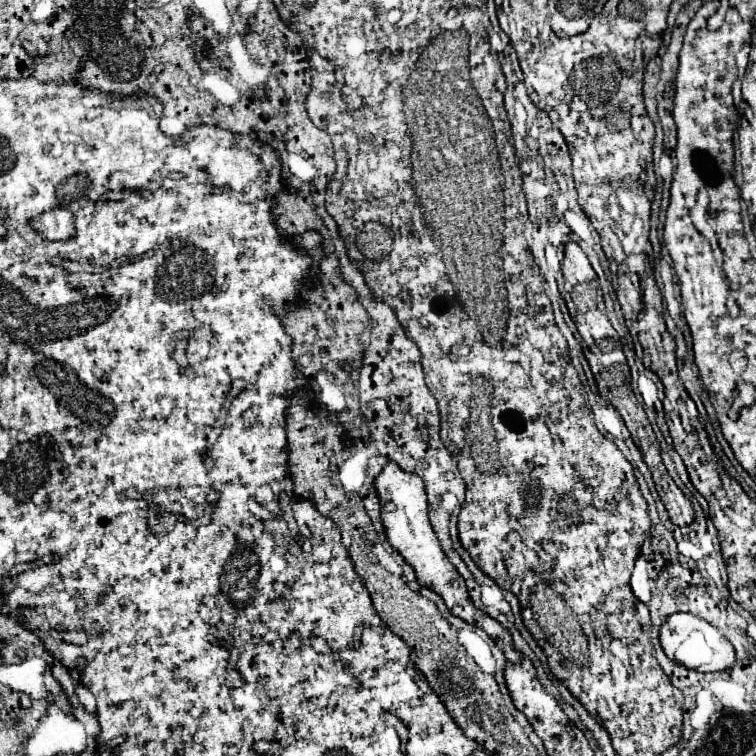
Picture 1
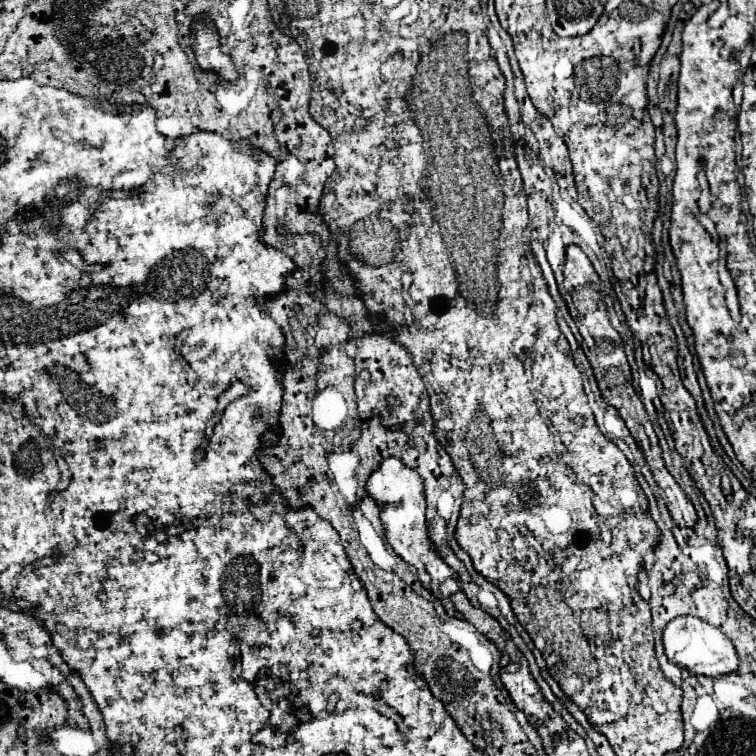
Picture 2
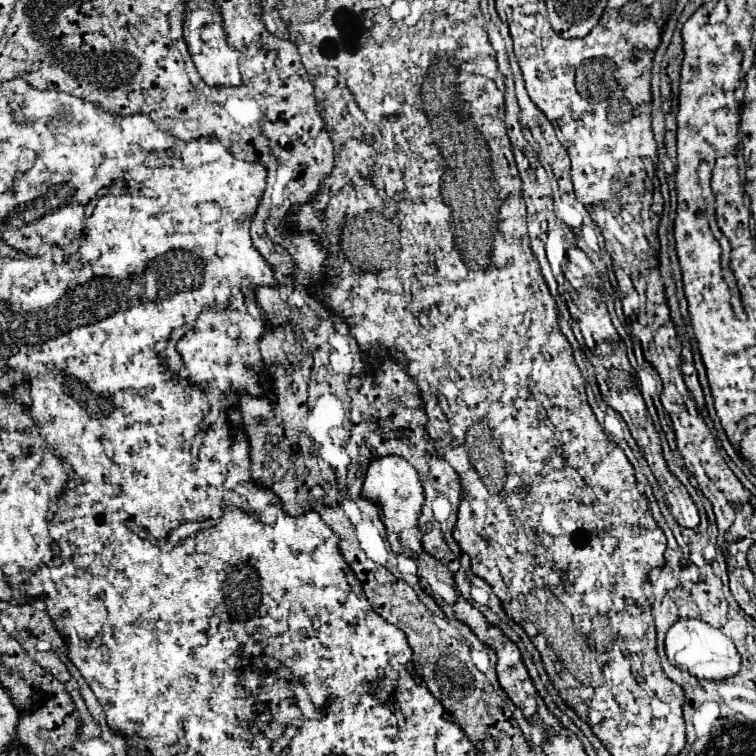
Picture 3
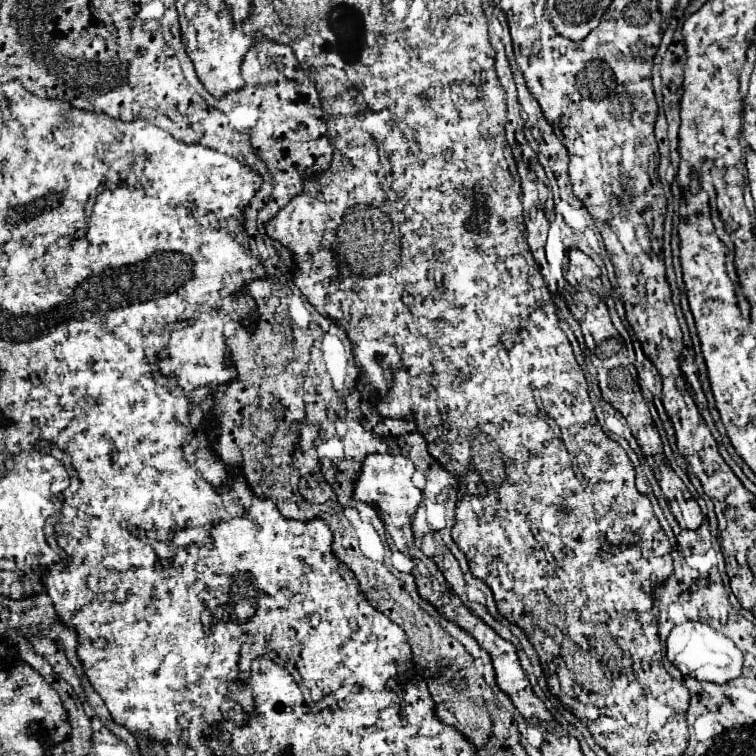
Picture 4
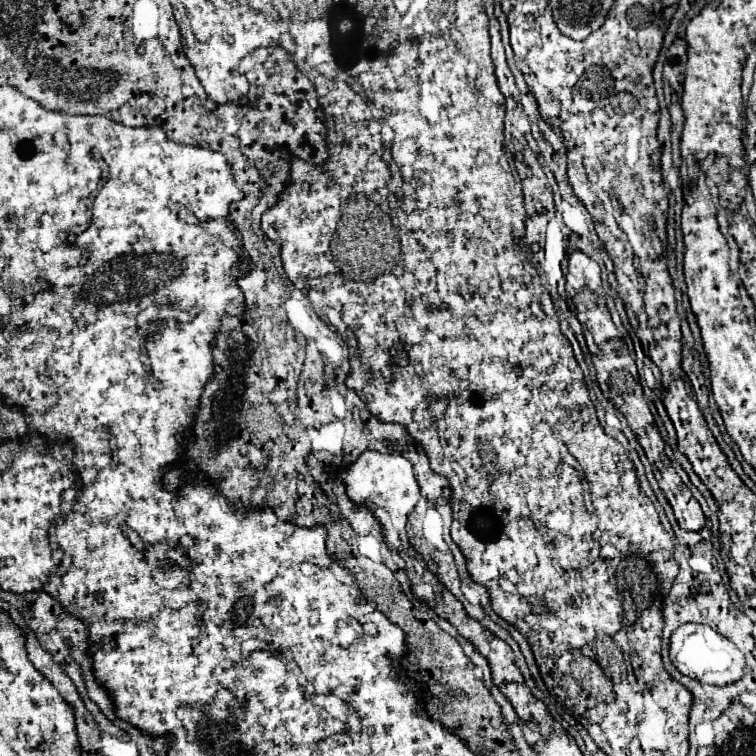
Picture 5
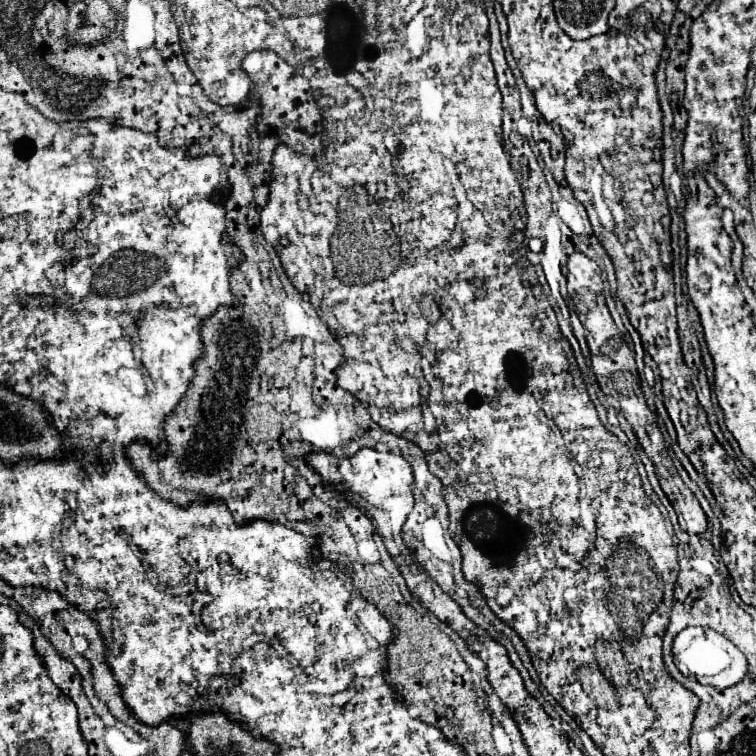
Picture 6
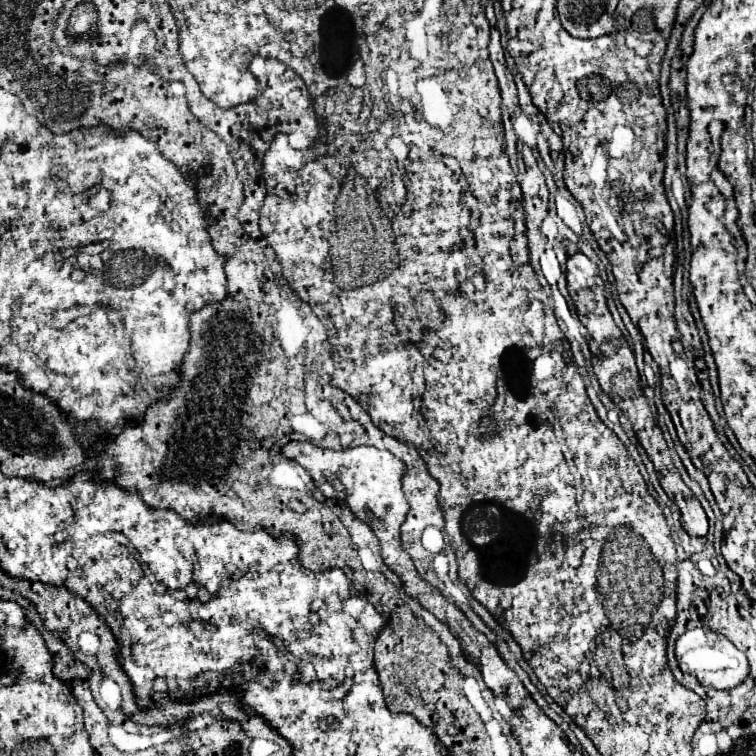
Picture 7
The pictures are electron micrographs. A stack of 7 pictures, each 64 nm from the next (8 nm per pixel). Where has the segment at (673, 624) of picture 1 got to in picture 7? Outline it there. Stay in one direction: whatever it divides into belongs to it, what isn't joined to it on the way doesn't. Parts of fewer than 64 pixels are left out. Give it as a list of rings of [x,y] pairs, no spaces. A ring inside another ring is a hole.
[[[694,628],[684,632],[676,642],[676,660],[684,674],[694,676],[702,686],[716,690],[730,690],[742,684],[748,676],[748,658],[726,636],[708,628]]]

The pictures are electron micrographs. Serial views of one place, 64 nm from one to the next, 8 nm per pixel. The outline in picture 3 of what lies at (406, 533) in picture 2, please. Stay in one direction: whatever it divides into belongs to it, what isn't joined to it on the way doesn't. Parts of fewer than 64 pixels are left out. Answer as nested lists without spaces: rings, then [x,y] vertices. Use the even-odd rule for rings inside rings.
[[[382,456],[370,462],[364,484],[362,484],[362,498],[376,500],[378,508],[382,510],[382,521],[387,531],[387,540],[395,553],[403,553],[400,546],[410,548],[413,556],[418,557],[424,553],[429,558],[431,565],[438,563],[433,557],[428,556],[420,546],[420,530],[418,530],[418,516],[424,504],[424,490],[418,478],[416,468],[406,462],[402,456]]]

